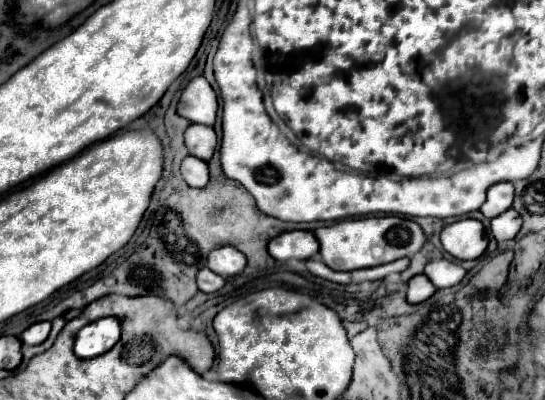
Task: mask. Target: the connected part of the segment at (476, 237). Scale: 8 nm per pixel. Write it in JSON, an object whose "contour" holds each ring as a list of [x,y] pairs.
{"contour":[[[457,220],[441,232],[443,248],[459,260],[477,260],[487,250],[487,238],[479,220]]]}

